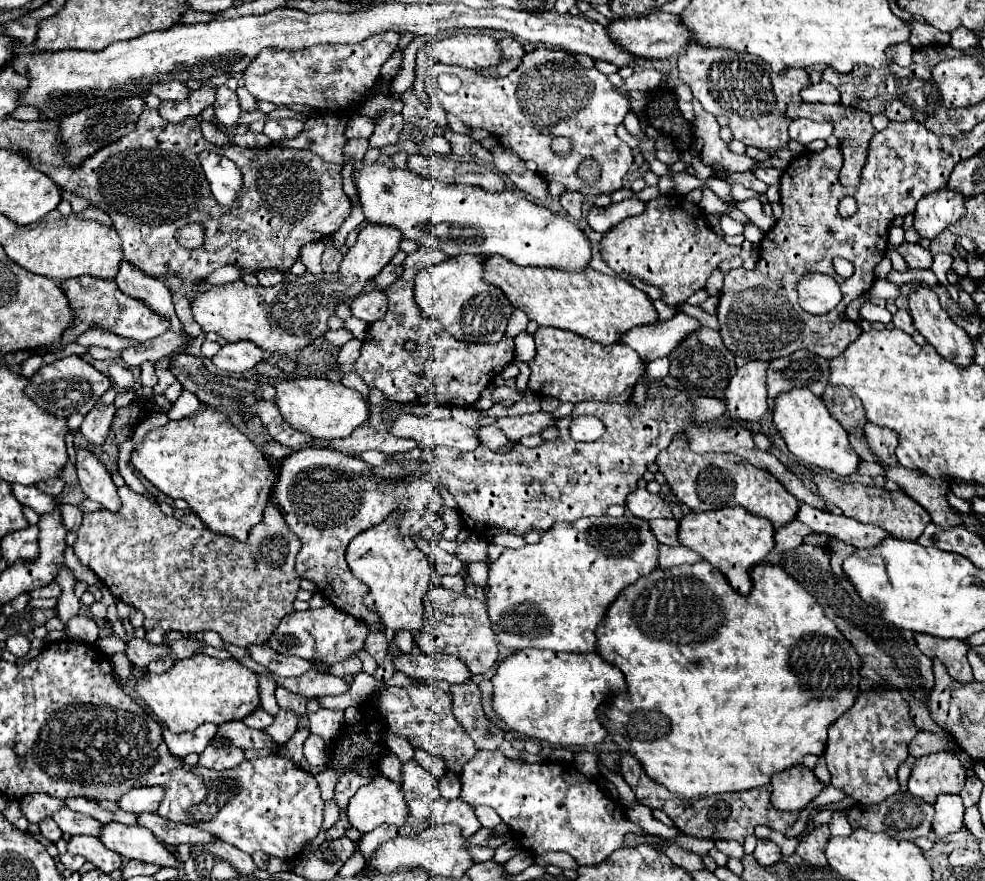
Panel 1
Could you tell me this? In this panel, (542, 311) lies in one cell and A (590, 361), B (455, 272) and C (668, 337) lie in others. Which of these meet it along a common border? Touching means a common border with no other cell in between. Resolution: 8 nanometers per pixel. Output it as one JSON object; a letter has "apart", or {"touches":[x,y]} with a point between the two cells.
{"A":{"touches":[580,335]},"B":{"touches":[495,285]},"C":{"touches":[637,327]}}

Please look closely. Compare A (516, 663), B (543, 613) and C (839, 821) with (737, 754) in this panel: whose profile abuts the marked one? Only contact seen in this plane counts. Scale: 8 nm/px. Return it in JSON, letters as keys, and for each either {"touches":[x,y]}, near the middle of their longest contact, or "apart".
{"A":{"touches":[620,670]},"B":{"touches":[614,601]},"C":"apart"}

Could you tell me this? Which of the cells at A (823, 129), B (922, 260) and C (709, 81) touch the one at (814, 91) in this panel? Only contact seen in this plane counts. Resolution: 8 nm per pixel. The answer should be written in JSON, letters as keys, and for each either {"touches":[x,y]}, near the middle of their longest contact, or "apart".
{"A":"apart","B":"apart","C":{"touches":[801,90]}}

